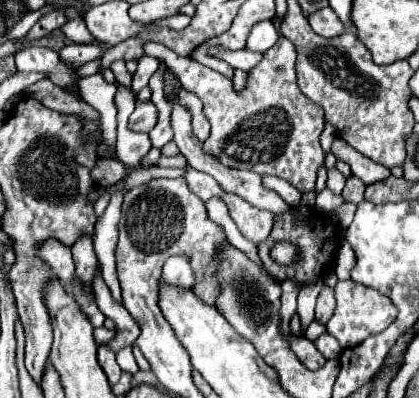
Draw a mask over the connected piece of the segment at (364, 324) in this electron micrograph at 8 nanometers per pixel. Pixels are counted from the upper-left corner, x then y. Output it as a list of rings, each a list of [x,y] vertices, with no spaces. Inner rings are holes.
[[[337,282],[335,286],[335,314],[333,318],[327,322],[327,332],[337,338],[337,342],[341,344],[341,348],[347,346],[355,346],[357,342],[363,342],[365,338],[369,338],[371,334],[379,334],[383,332],[397,316],[397,308],[391,304],[391,300],[383,294],[379,294],[377,290],[371,290],[367,286],[359,286],[357,282]],[[391,312],[393,312],[393,320],[391,320]]]

